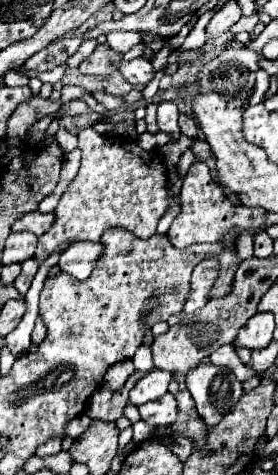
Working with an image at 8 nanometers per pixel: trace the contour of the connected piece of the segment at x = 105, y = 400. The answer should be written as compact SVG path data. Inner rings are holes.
M135 371L127 379L125 385L121 390L105 390L105 388L99 388L95 390L95 394L89 398L89 404L85 408L85 414L89 418L99 418L99 420L109 420L109 422L115 422L121 414L123 414L123 408L127 404L127 394L131 390L131 386L143 378L145 374L142 371Z

